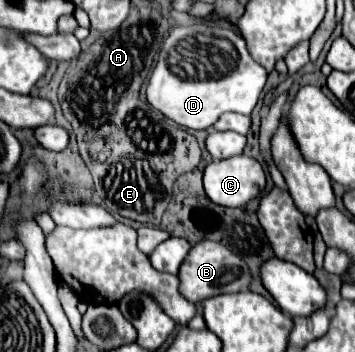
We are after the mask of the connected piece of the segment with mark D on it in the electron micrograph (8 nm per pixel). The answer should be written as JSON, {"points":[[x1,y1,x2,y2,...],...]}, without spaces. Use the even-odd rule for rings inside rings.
{"points":[[172,26,164,44,158,52,158,62,150,74,146,86,146,100,166,118,174,120,180,126,190,130,206,130,210,128,222,112,238,112,250,114,260,98,260,92,266,84,266,70,252,60,246,50,246,42,242,36,234,34,230,28,208,28,208,26],[180,42,200,42,200,68,210,68,210,78,206,80,190,80,180,78,172,72,168,58,178,52]]}

